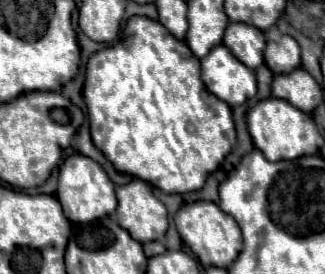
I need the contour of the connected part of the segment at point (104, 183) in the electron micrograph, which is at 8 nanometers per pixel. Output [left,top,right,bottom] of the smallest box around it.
[56,153,116,223]

